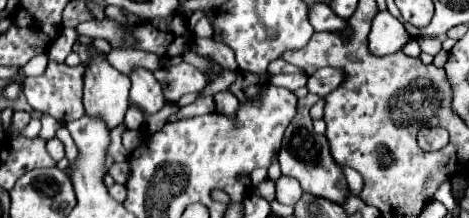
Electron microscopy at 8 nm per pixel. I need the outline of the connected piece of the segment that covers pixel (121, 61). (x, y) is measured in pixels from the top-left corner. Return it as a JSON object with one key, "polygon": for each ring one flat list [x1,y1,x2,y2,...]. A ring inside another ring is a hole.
{"polygon":[[113,49,107,55,107,61,125,75,133,67,145,67,149,71,155,71,161,67,161,59,155,53,147,53,147,51,139,51,139,49]]}

